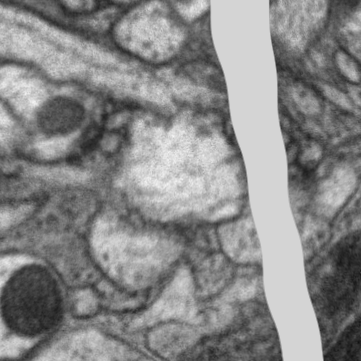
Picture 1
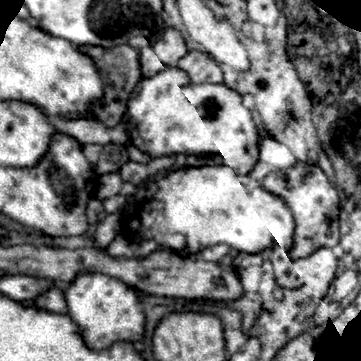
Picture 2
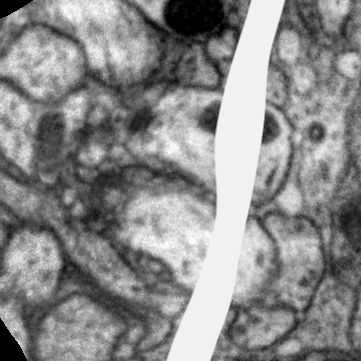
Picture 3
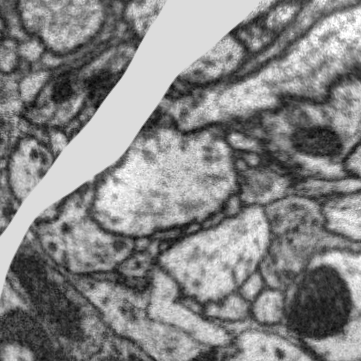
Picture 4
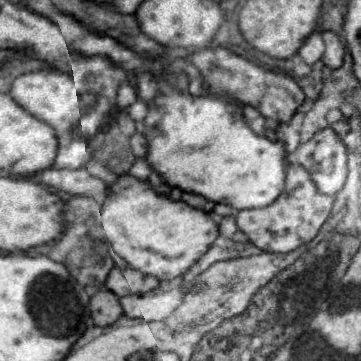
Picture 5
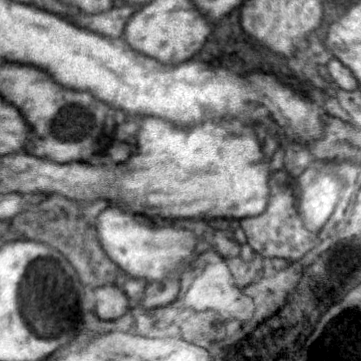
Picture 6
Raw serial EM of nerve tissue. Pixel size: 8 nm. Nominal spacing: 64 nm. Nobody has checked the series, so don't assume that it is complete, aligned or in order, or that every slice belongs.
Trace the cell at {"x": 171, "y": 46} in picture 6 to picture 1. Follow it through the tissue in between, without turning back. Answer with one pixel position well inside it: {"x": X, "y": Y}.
{"x": 151, "y": 32}

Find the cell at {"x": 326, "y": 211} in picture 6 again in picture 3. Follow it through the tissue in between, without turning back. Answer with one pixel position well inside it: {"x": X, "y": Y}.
{"x": 255, "y": 330}

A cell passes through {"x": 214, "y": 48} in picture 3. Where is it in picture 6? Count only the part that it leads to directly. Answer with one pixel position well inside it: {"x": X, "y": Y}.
{"x": 113, "y": 303}

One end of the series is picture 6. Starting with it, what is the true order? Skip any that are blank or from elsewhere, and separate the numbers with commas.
6, 1, 4, 5, 2, 3

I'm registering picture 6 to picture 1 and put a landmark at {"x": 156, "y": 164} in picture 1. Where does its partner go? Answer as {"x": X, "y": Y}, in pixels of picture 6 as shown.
{"x": 173, "y": 169}

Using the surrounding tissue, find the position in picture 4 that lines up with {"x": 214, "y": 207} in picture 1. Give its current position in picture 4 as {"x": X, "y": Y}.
{"x": 141, "y": 224}

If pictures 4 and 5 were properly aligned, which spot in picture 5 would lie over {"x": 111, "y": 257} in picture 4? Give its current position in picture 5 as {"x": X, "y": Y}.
{"x": 255, "y": 232}

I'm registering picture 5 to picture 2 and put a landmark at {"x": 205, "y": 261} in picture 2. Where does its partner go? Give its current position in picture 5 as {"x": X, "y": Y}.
{"x": 247, "y": 107}

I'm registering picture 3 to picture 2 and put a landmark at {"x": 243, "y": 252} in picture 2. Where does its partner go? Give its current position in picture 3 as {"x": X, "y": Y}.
{"x": 178, "y": 281}

